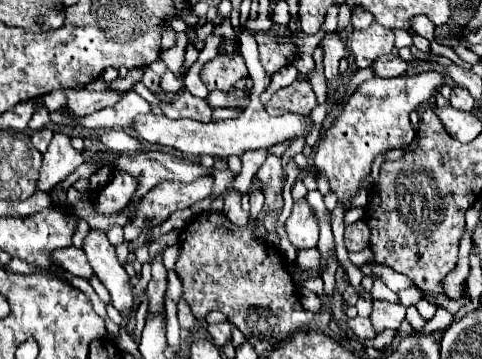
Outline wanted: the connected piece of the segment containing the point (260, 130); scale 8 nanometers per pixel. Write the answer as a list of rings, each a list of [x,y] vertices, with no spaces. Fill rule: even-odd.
[[[242,32],[239,35],[240,52],[248,67],[249,76],[253,80],[250,93],[250,105],[244,109],[244,113],[238,119],[220,119],[220,121],[208,121],[200,123],[194,119],[168,119],[166,115],[142,115],[136,117],[134,129],[140,139],[164,147],[178,149],[180,153],[188,155],[218,155],[218,157],[230,157],[230,155],[242,155],[248,149],[268,149],[282,141],[296,141],[300,137],[308,137],[314,129],[314,121],[310,115],[298,115],[298,113],[286,113],[280,117],[272,117],[266,113],[262,103],[258,101],[262,92],[268,88],[271,76],[265,73],[259,60],[258,45],[254,35]]]

